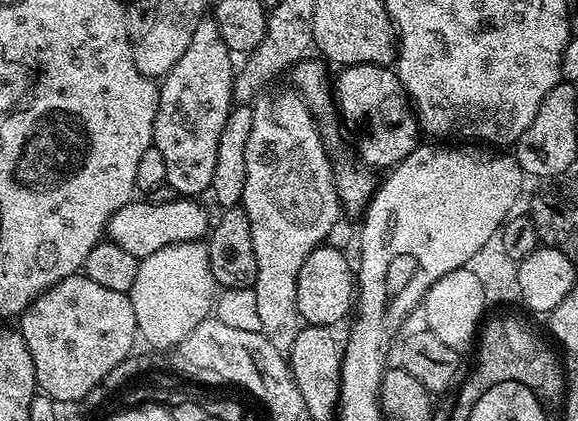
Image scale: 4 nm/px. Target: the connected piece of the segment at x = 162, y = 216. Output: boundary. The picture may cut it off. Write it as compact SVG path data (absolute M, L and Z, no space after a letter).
M148 198L131 199L129 204L120 206L120 210L112 214L105 235L113 244L139 258L156 254L156 250L164 250L164 246L202 240L212 227L212 216L206 213L204 205L197 203L200 202L194 198L176 198L172 202L155 204Z

